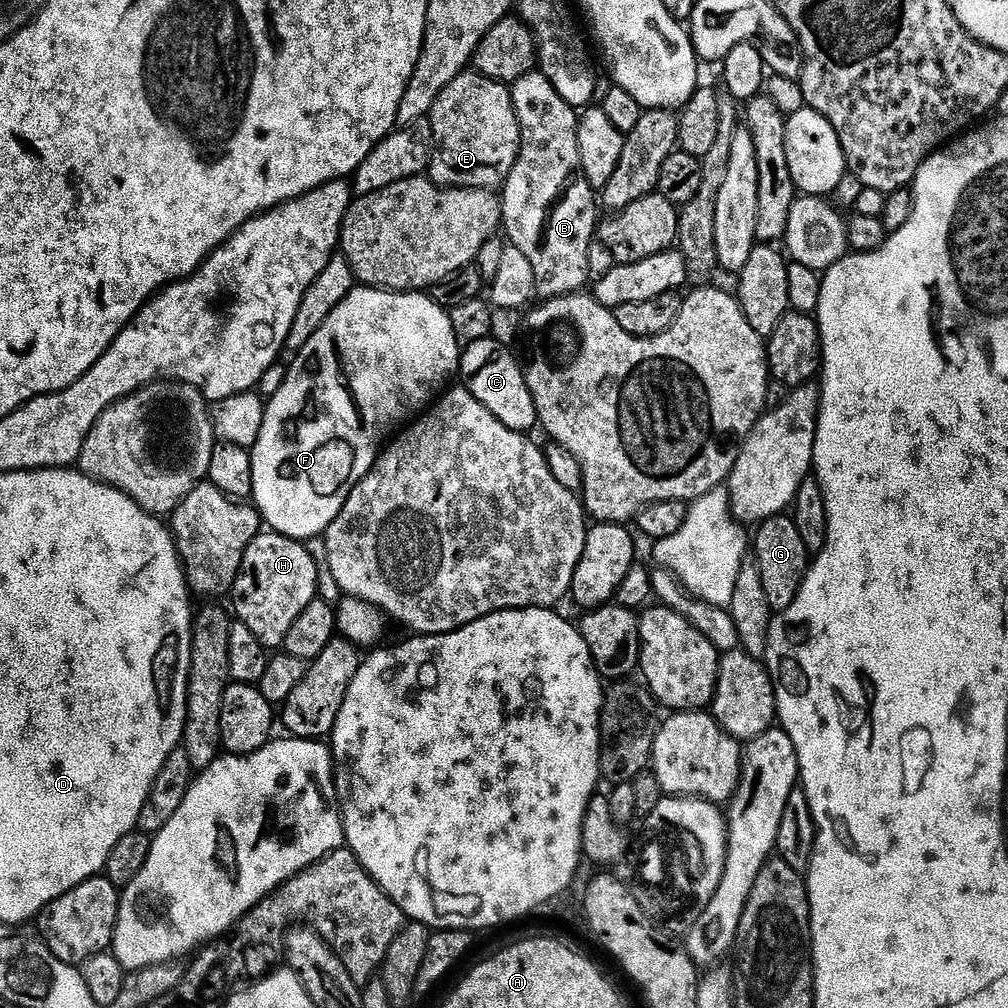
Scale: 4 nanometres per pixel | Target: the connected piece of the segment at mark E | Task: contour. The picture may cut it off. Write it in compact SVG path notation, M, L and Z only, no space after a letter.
M465 70L438 94L430 119L433 125L444 124L444 141L439 141L438 151L433 155L430 165L430 179L441 186L457 188L499 189L512 173L516 159L520 157L522 133L516 117L516 107L512 101L512 90L507 84L500 84L475 70Z

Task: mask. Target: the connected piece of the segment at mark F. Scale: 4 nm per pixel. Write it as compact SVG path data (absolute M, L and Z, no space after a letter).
M384 286L353 287L352 291L346 294L346 298L342 298L342 302L338 302L338 306L330 310L330 318L326 318L326 322L318 326L318 330L312 335L310 342L306 342L304 349L295 353L293 360L296 361L293 362L292 369L285 374L284 381L281 382L280 389L273 394L272 400L270 396L267 401L258 442L250 449L252 453L251 499L263 523L271 531L281 532L284 536L305 542L311 541L311 536L319 537L327 532L334 518L338 518L342 506L346 506L357 484L366 479L368 471L376 464L382 449L389 443L393 433L405 422L419 417L455 381L452 379L457 379L462 349L458 346L458 338L454 338L454 326L450 326L449 309L443 308L438 301L431 300L428 296L431 295L420 290L389 290Z

